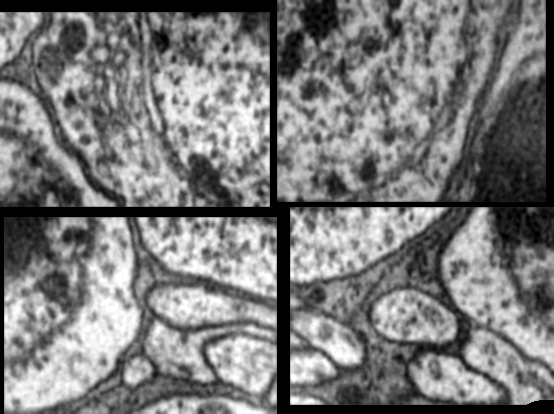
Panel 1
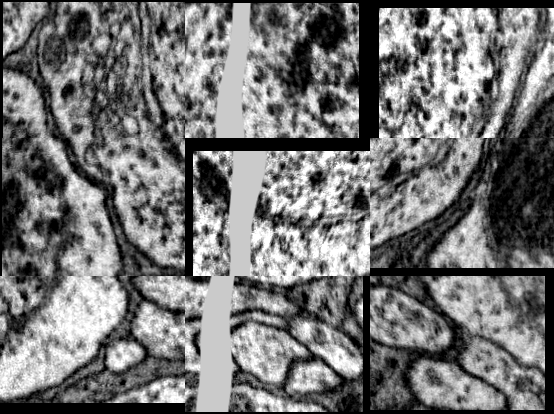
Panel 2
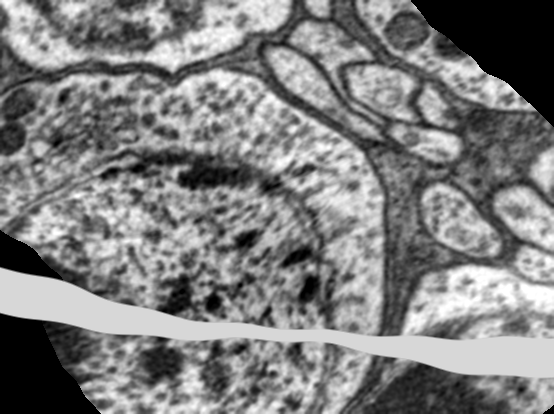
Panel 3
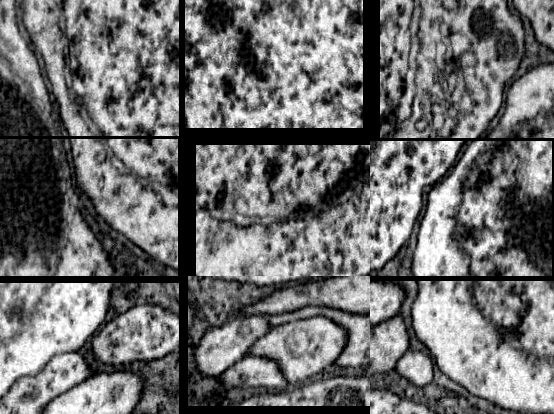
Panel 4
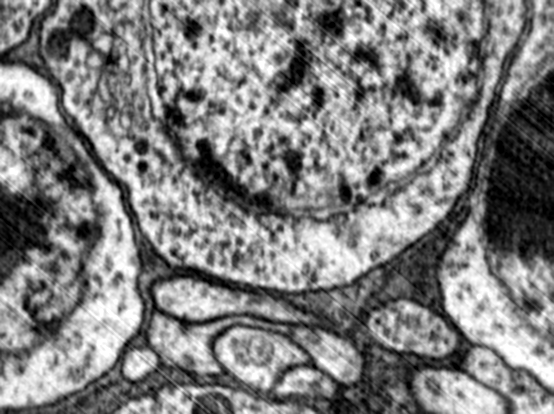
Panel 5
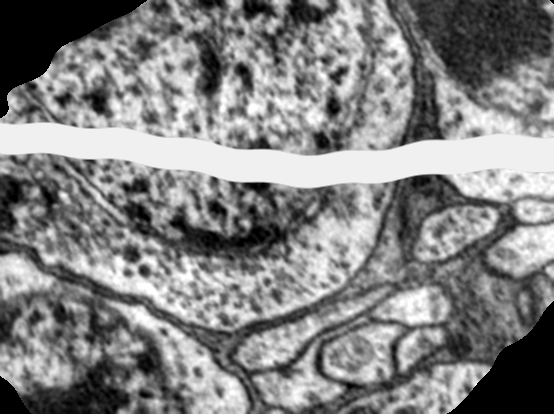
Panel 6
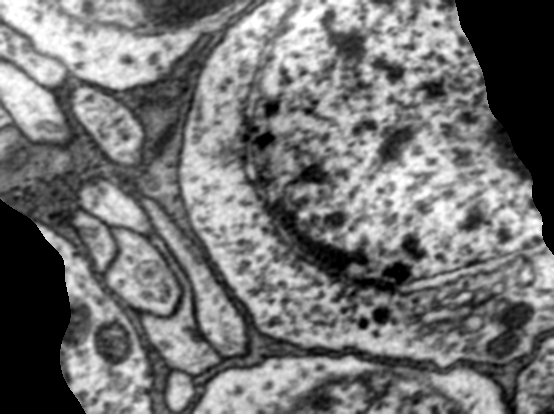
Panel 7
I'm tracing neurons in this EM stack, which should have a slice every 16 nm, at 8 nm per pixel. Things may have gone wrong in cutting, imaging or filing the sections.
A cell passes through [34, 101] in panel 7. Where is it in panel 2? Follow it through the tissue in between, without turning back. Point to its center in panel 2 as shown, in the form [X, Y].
[442, 385]

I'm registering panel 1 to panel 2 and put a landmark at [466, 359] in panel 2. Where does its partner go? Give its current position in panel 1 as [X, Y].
[471, 353]

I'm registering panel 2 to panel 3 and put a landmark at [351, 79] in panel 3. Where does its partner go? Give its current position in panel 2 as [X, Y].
[238, 337]

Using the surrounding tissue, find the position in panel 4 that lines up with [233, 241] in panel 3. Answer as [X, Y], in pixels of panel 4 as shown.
[281, 161]

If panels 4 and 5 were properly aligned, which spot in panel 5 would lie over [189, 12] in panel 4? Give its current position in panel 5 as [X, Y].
[357, 22]

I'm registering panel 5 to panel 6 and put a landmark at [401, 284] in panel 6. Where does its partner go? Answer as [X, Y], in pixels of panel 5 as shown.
[341, 330]

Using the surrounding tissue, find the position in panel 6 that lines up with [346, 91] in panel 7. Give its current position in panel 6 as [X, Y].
[279, 53]

